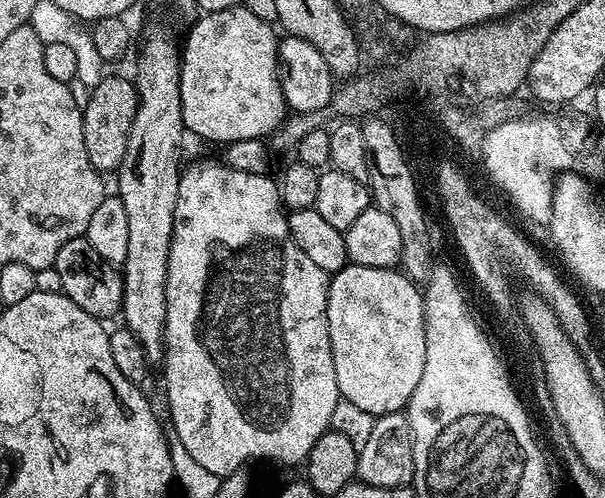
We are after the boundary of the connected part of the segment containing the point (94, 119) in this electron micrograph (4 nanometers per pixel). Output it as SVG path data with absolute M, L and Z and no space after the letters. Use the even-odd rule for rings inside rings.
M108 73L87 95L88 100L85 98L82 103L82 137L86 137L86 157L90 157L90 165L94 165L98 172L119 172L126 157L126 145L130 141L130 129L140 100L136 95L136 84L131 78L123 79L120 75Z

